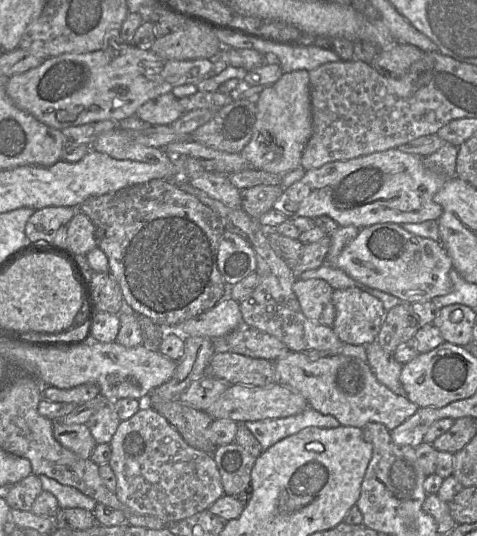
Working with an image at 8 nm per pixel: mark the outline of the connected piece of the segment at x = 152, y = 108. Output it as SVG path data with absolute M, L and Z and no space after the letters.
M170 92L150 99L135 112L137 118L152 126L172 125L183 115L178 99Z

